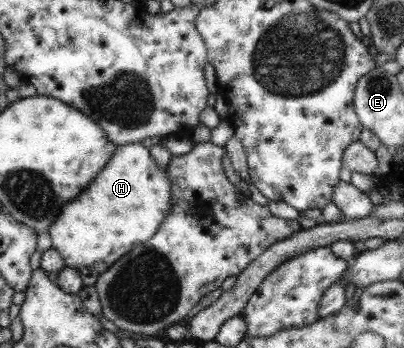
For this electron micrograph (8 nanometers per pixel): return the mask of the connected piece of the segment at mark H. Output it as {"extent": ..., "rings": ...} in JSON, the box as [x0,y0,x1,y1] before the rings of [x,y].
{"extent":[47,143,170,286],"rings":[[[139,143],[118,145],[112,159],[102,167],[102,172],[94,178],[90,188],[86,188],[78,200],[62,206],[60,218],[47,231],[51,248],[60,254],[66,267],[79,272],[83,286],[93,286],[98,276],[120,256],[154,236],[169,213],[170,205],[170,181],[166,178],[165,170],[160,170],[149,156],[149,149]]]}

